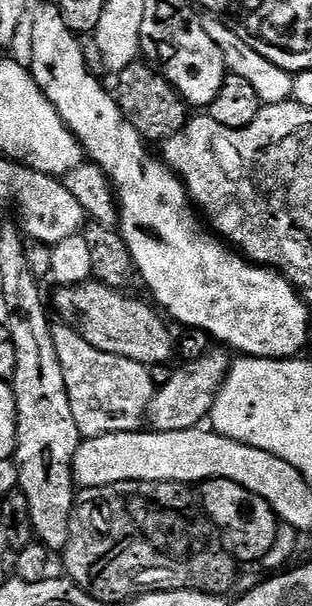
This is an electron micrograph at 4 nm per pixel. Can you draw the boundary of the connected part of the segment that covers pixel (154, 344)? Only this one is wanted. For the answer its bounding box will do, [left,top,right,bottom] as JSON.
[55,278,176,366]

